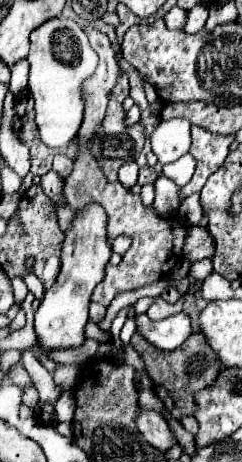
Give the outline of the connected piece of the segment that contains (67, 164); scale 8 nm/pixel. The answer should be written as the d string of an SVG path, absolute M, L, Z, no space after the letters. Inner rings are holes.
M55 157L52 164L52 169L55 169L61 177L67 177L73 168L73 161L68 157Z

